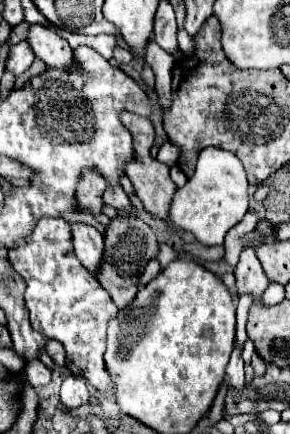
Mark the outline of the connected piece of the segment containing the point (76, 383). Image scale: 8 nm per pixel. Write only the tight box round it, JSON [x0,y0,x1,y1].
[60,376,90,408]

